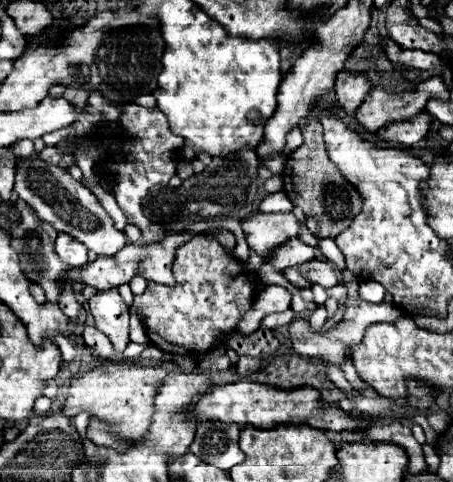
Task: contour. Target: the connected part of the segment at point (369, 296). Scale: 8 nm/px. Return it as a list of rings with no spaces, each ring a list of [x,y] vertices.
[[[368,280],[360,284],[358,294],[365,301],[379,303],[384,300],[386,290],[375,280]]]

